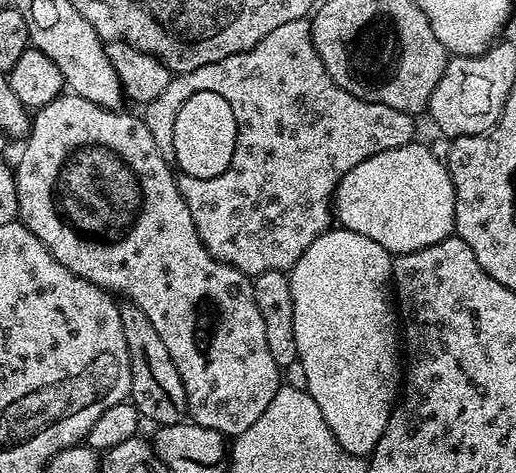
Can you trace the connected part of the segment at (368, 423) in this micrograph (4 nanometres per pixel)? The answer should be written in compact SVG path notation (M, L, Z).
M328 228L297 260L297 264L291 267L289 277L291 280L291 295L293 296L293 336L297 340L298 369L303 369L302 381L305 388L317 400L317 408L321 408L321 416L325 416L325 424L337 436L337 444L345 448L345 452L360 456L369 456L377 448L377 440L381 440L381 432L385 432L385 424L389 424L389 416L395 408L395 403L401 393L401 326L397 321L396 311L393 309L392 299L389 297L391 280L392 254L381 244L369 240L369 236L361 236L352 230L342 228Z

